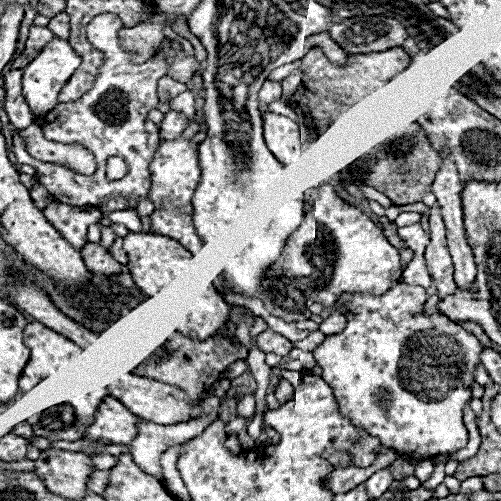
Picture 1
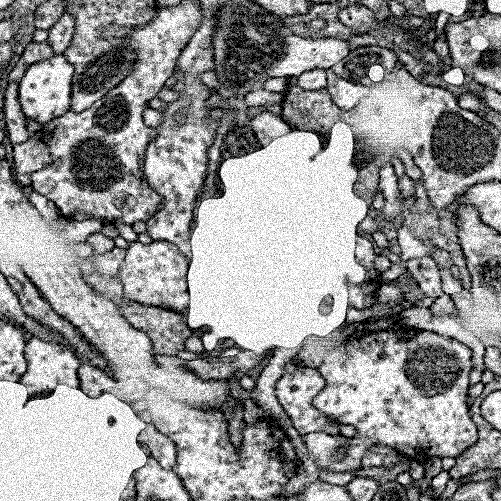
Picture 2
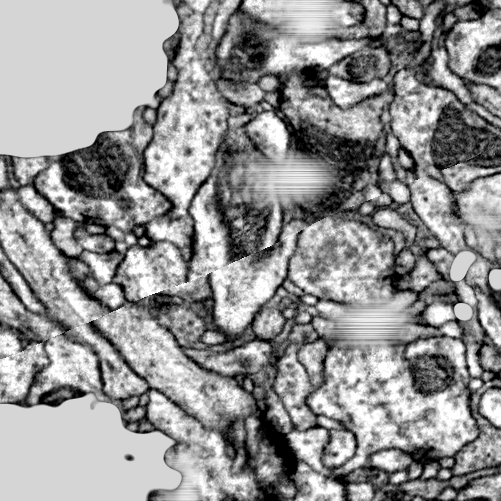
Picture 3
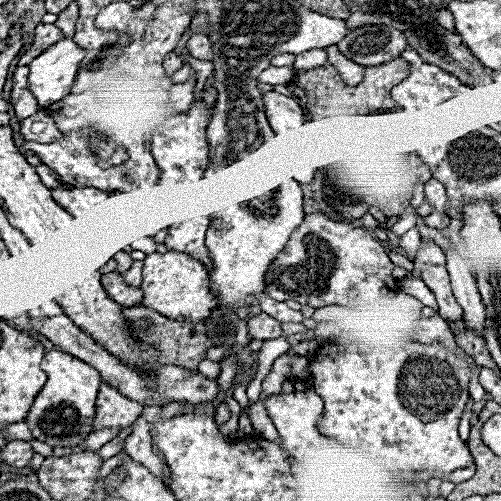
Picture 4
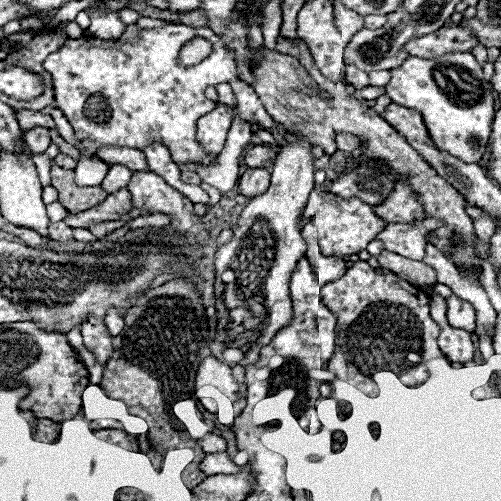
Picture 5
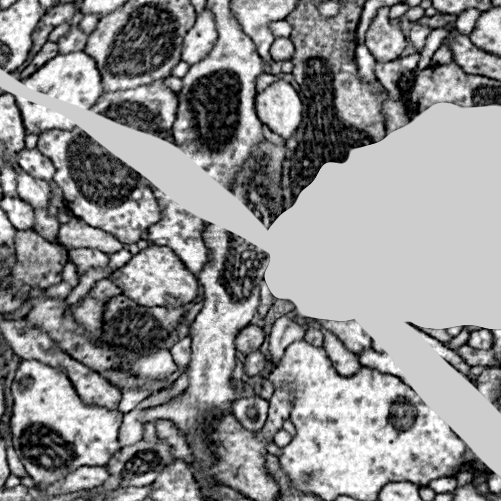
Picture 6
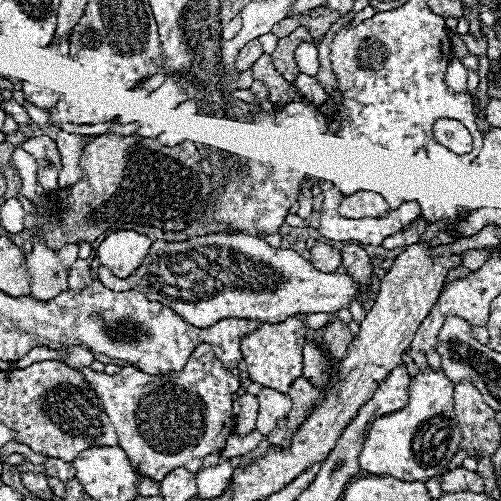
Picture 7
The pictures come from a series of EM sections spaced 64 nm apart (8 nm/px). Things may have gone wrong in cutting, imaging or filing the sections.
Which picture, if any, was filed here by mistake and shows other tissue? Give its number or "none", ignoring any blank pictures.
none

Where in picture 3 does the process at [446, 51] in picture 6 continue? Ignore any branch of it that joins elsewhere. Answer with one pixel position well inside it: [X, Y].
[438, 71]

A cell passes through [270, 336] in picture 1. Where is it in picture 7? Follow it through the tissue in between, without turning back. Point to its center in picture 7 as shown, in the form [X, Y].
[323, 255]

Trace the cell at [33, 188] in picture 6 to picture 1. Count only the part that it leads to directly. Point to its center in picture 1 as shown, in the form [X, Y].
[41, 198]

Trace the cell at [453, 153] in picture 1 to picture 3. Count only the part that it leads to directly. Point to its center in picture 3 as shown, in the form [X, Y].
[451, 147]

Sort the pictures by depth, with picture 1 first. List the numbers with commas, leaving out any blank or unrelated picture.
1, 4, 2, 3, 7, 5, 6

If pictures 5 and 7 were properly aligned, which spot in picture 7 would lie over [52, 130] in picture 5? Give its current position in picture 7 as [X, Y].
[349, 16]

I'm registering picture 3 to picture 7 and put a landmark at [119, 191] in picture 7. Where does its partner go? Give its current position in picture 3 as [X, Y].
[323, 134]

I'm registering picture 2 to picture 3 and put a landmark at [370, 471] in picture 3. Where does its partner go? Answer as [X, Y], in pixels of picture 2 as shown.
[370, 472]

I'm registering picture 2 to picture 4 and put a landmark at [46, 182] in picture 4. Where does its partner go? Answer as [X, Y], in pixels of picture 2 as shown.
[45, 214]

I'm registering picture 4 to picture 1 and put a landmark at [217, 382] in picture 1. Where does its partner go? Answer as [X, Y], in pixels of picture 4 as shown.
[207, 364]

